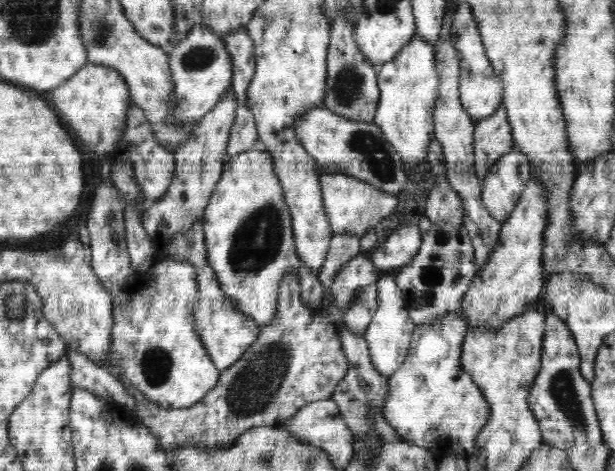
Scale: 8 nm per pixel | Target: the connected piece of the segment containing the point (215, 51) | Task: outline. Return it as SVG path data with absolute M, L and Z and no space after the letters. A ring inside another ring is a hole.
M203 25L191 28L189 34L170 52L168 52L171 78L173 78L173 94L177 109L173 109L173 118L177 124L193 124L209 113L215 104L232 87L234 63L231 54L225 50L222 37Z

